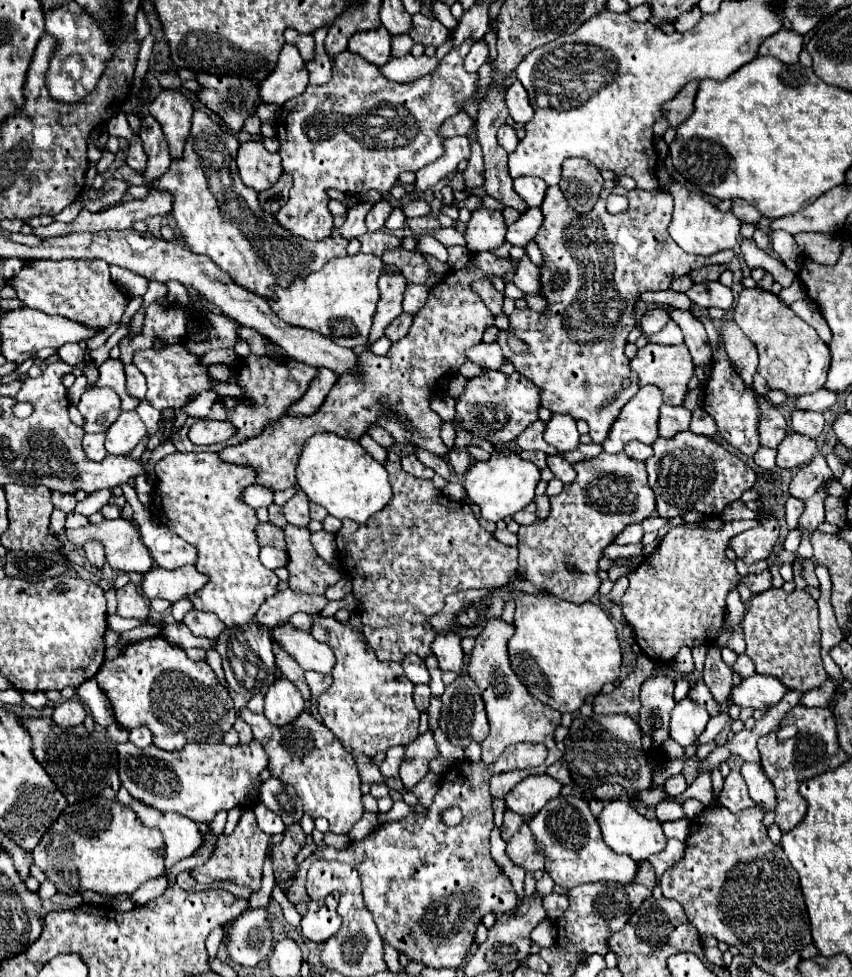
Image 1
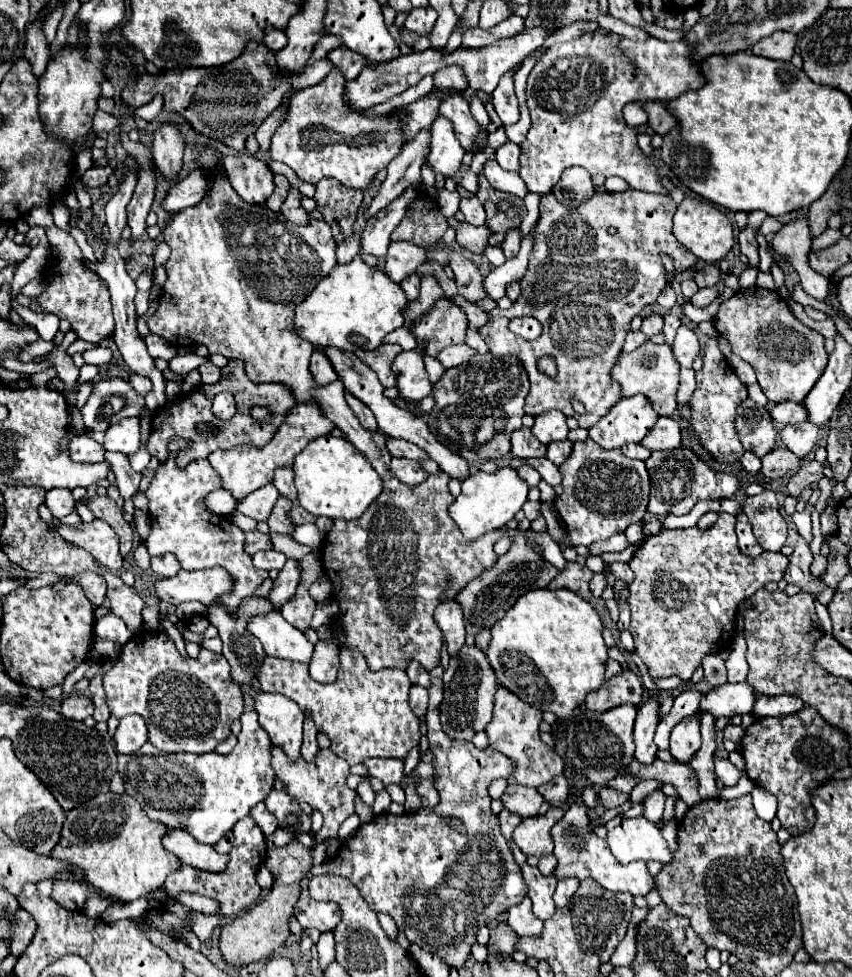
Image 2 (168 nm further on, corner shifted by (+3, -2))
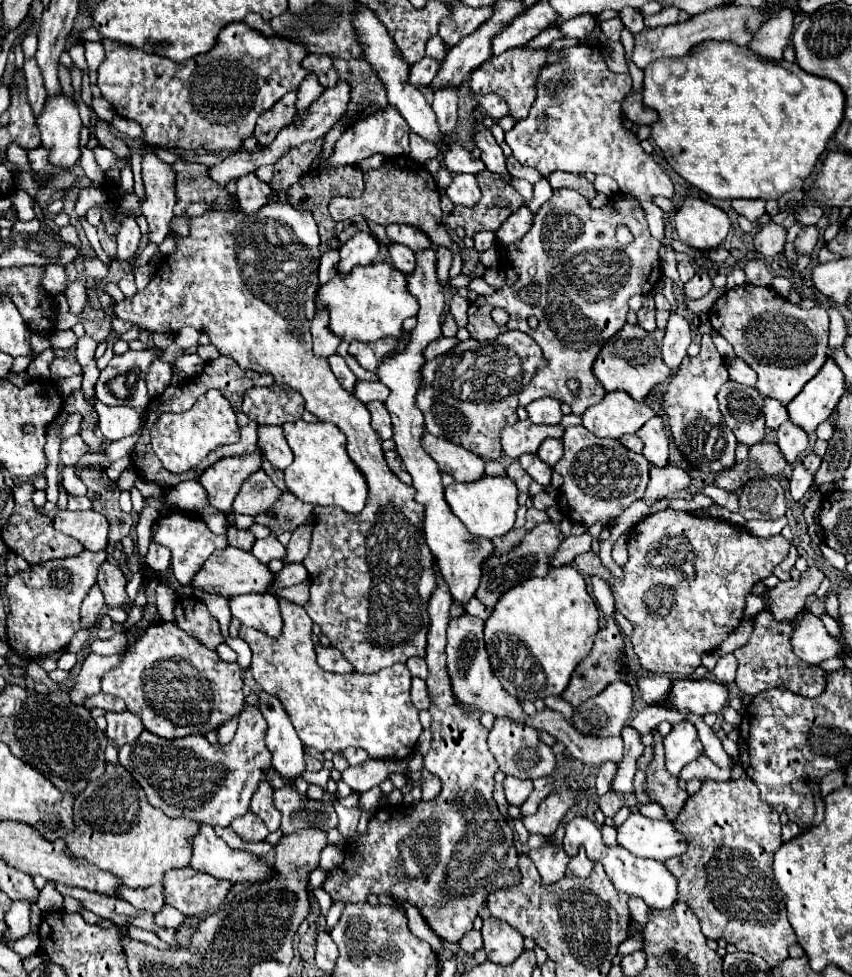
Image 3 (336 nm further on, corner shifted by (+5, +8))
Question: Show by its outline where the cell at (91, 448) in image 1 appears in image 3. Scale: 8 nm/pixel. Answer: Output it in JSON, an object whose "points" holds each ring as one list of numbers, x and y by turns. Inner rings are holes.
{"points":[[79,434,67,438,67,440,61,444,61,450,59,450,61,464,65,464,65,466,69,466,69,464,75,466,83,454,87,454,87,444,83,442,83,438,81,438]]}

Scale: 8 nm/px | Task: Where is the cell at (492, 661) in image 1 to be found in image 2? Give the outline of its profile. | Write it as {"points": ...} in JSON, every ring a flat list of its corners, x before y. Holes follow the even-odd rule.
{"points":[[497,686,495,692,495,708,493,708,493,720,487,724,485,732,489,736,489,746,499,750,501,754,513,758,517,762,517,768,513,772,515,780,523,786,541,786,549,782,553,776,563,772,563,758,543,744,539,736,539,724,543,722,543,712,535,706,529,706,527,702,521,702,515,694,509,694,509,690]]}

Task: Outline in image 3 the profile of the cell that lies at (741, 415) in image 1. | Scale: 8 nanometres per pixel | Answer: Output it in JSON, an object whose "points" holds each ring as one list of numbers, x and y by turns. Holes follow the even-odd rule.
{"points":[[703,336,701,352,693,358,687,356,681,362,681,366,677,368,675,376,663,388,661,408,669,418,671,438,675,442,677,450,691,464,691,468,695,468,703,474,717,474,735,464,737,438,727,426,723,426,723,416,719,412,717,398,715,398,719,388,727,380,729,380,729,374,727,374,723,356,717,352,711,336],[707,422,713,426,719,426,719,428,707,428]]}

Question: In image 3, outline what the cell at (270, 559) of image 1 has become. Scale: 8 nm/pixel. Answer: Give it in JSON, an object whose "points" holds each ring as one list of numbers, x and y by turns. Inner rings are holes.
{"points":[[267,536,263,540,255,540,253,544,253,556,263,560,265,564,275,560,275,558,283,558,285,556,285,546,275,538,275,536]]}

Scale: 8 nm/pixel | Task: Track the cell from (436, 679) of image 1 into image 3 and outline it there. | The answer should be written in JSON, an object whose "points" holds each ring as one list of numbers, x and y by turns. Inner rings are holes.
{"points":[[435,562,433,568,437,586,429,600,431,628,425,656,429,664,426,684,431,696,433,742,423,768,439,774,443,788,437,798,419,802,417,806,381,806,369,820,367,834,353,846,347,846,345,862,329,874,323,888,335,902,365,902,367,894,393,894,405,898,423,912,439,938,457,944,461,936,473,928,473,920,487,896,497,888,517,884,521,874,517,870,513,830,491,796,495,786,493,776,499,766,487,748,489,732,479,722,479,710,467,714,451,692,451,678,447,676,445,664,445,632,453,600]]}

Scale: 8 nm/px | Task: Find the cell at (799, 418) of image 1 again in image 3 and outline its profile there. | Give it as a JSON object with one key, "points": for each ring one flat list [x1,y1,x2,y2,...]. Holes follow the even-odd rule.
{"points":[[789,420,777,430,777,446,789,464,793,464,805,452,807,442,807,434]]}

